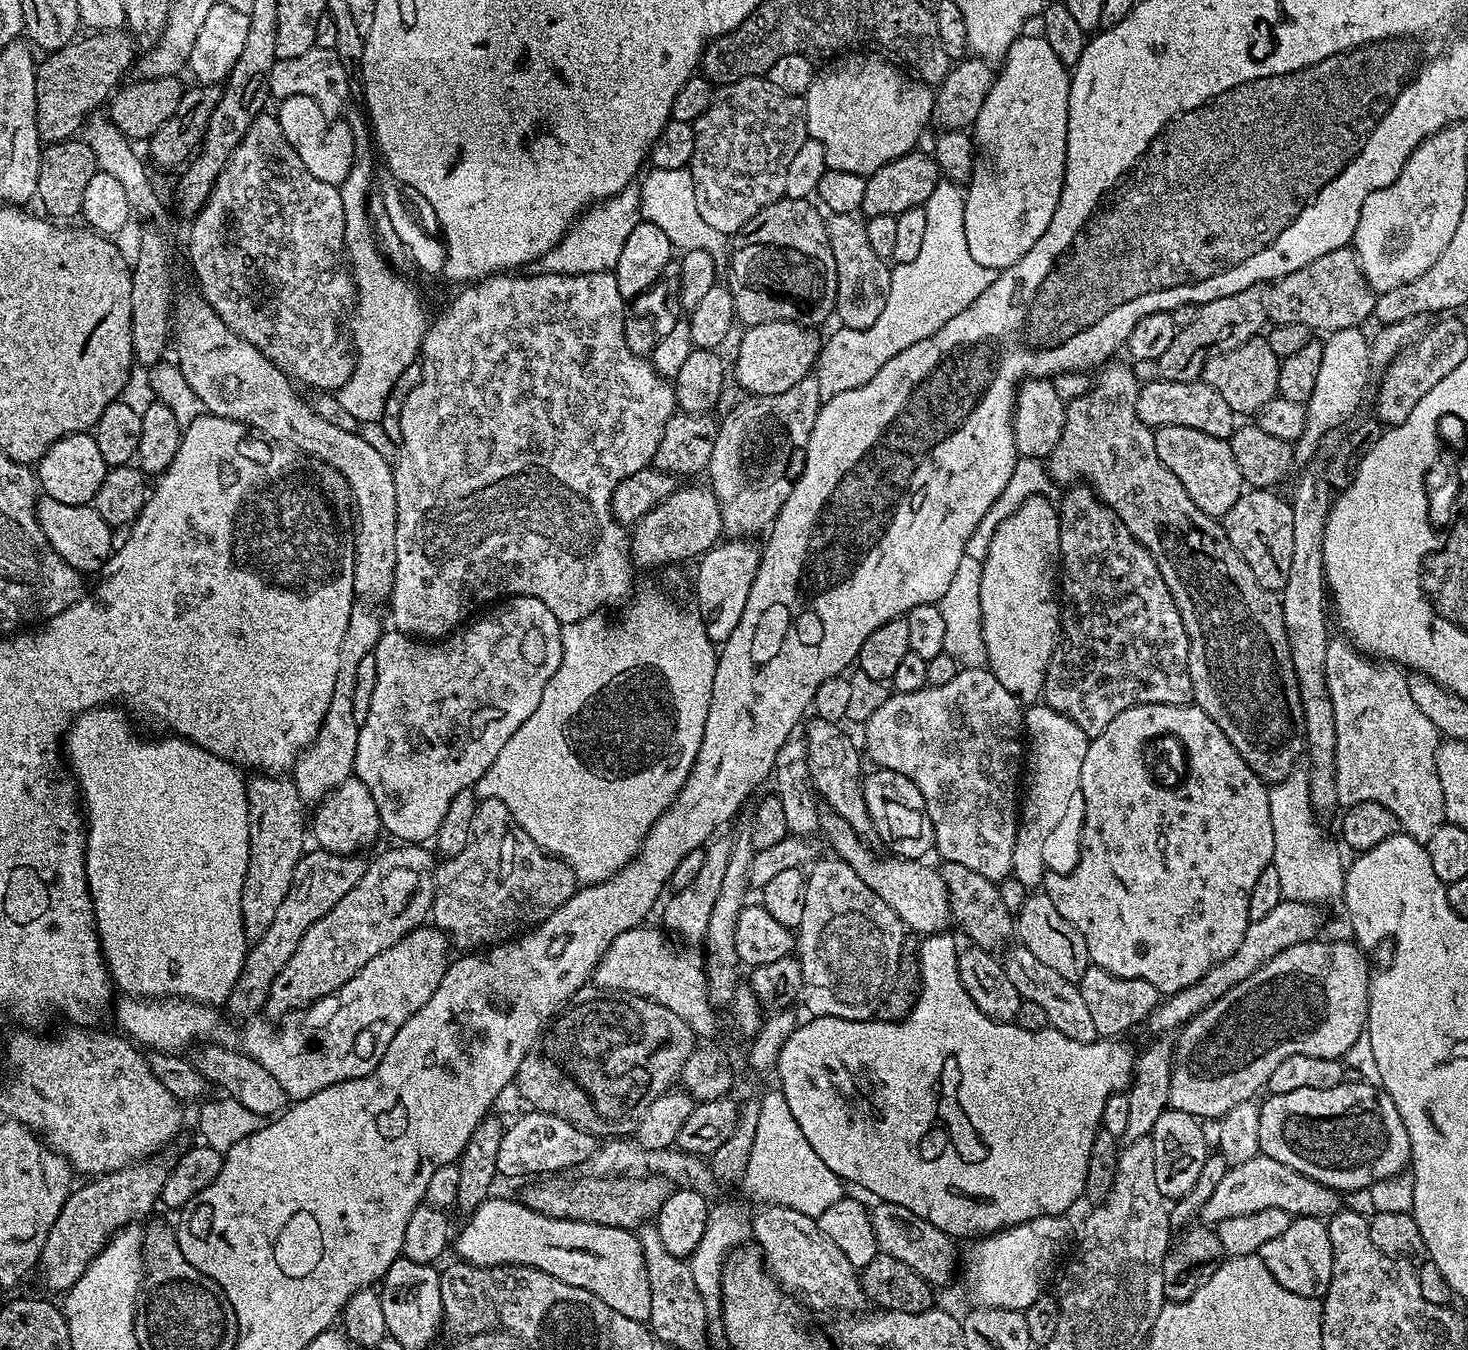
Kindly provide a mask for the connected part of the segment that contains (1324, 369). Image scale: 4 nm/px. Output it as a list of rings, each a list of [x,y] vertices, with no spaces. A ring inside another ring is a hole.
[[[1347,327],[1345,330],[1329,333],[1323,341],[1317,381],[1314,382],[1314,391],[1304,406],[1305,426],[1299,439],[1293,443],[1292,458],[1300,458],[1300,466],[1309,465],[1322,438],[1344,423],[1360,406],[1372,370],[1370,340],[1363,332],[1361,327]]]

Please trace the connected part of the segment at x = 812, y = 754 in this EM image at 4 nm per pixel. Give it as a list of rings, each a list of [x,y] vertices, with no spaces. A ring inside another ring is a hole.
[[[813,715],[811,719],[803,725],[802,738],[806,742],[808,769],[812,775],[812,787],[815,793],[822,800],[824,798],[828,802],[827,807],[831,811],[846,818],[846,822],[850,822],[852,829],[861,838],[875,837],[874,822],[870,818],[870,810],[866,810],[864,781],[862,771],[860,772],[861,753],[858,748],[858,753],[856,753],[851,738],[840,729],[839,723],[829,722],[818,715]],[[811,719],[812,721],[810,721]]]

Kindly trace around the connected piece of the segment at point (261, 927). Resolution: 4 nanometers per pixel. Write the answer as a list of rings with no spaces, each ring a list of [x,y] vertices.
[[[256,774],[247,781],[248,790],[248,865],[246,878],[242,882],[242,922],[244,933],[250,942],[262,938],[270,921],[275,917],[278,906],[286,898],[286,890],[290,890],[290,882],[294,882],[294,870],[300,857],[306,851],[306,805],[300,796],[298,786],[284,774]]]

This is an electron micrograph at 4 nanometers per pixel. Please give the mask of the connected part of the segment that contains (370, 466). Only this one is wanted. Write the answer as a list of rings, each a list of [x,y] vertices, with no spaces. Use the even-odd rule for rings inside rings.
[[[199,291],[184,292],[174,302],[174,352],[176,348],[175,363],[179,365],[182,375],[186,378],[187,385],[194,390],[201,399],[205,413],[230,418],[240,424],[254,429],[257,425],[264,428],[265,432],[271,432],[272,436],[288,437],[306,448],[315,449],[326,456],[328,460],[340,469],[344,475],[348,475],[356,496],[359,497],[360,513],[364,516],[364,527],[361,528],[359,569],[354,570],[354,586],[357,593],[365,596],[369,601],[387,601],[392,594],[394,586],[394,566],[396,565],[396,527],[398,526],[398,498],[394,494],[394,474],[392,464],[371,444],[363,440],[359,431],[352,433],[346,430],[340,431],[332,421],[319,417],[307,399],[305,401],[295,392],[293,381],[278,367],[273,360],[267,360],[260,349],[256,348],[246,338],[234,334],[222,318],[209,304]]]

